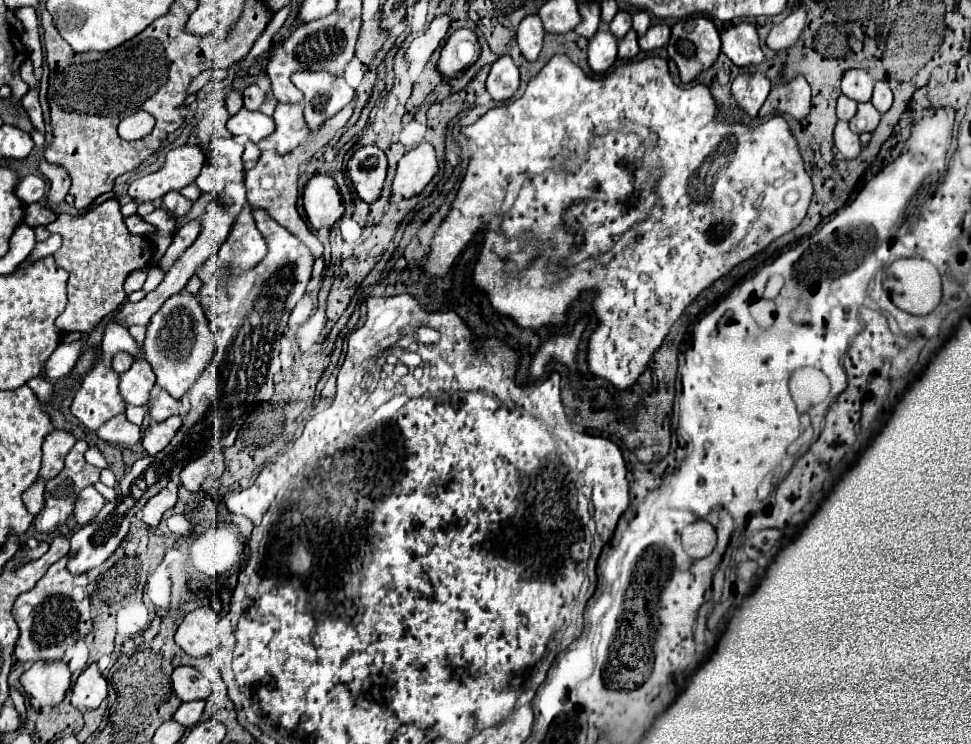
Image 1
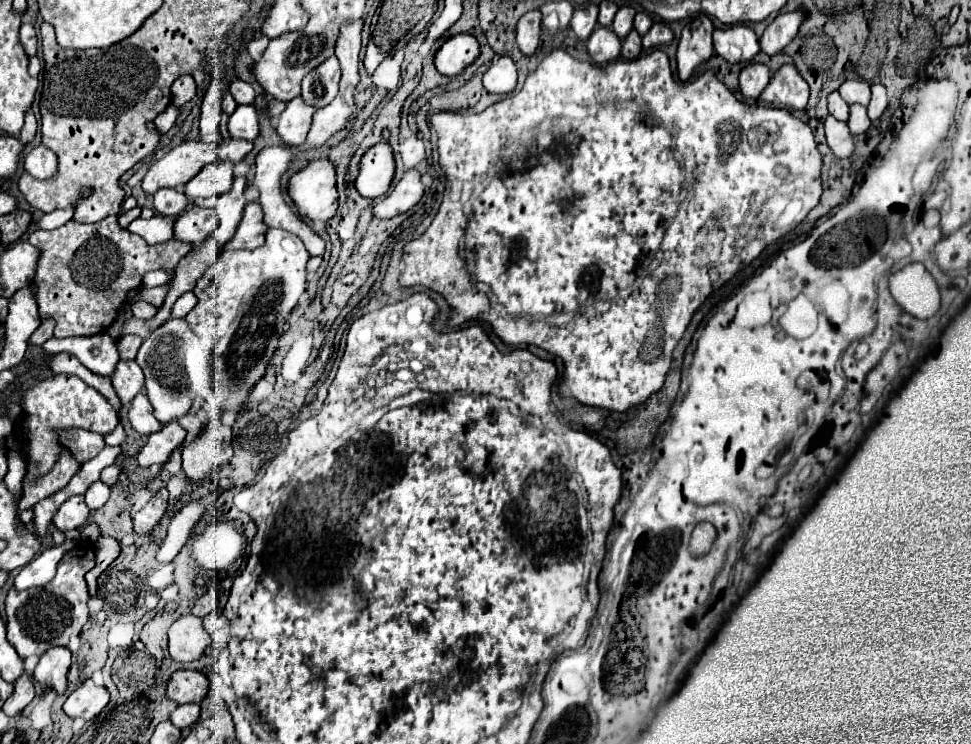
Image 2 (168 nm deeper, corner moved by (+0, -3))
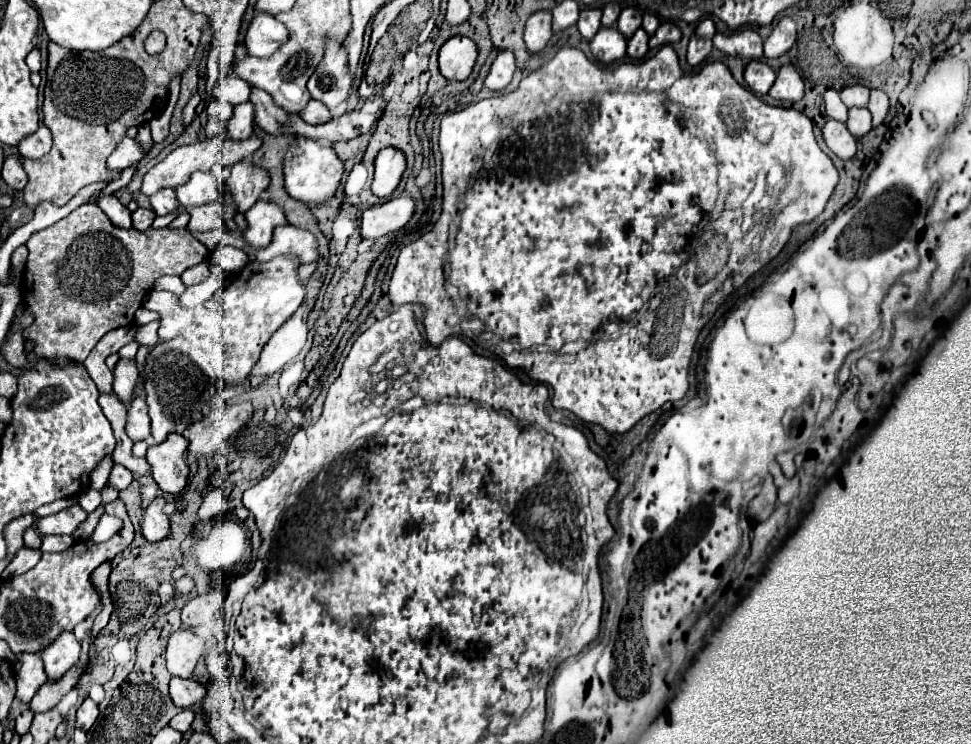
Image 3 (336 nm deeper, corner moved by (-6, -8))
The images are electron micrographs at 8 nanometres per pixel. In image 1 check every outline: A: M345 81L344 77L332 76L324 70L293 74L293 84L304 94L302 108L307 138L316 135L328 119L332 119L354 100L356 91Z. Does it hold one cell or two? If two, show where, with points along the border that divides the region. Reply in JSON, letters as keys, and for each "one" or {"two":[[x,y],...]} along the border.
{"A":"one"}

